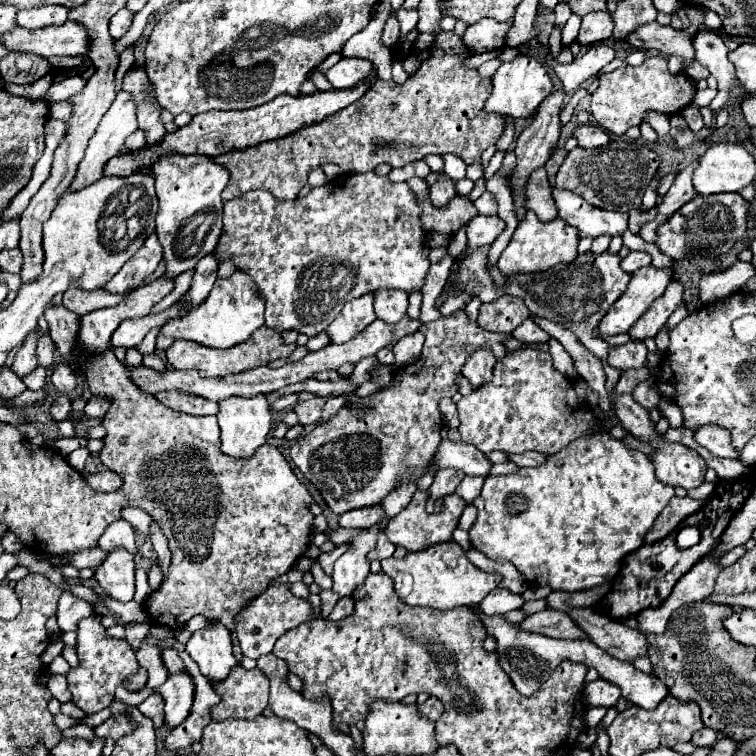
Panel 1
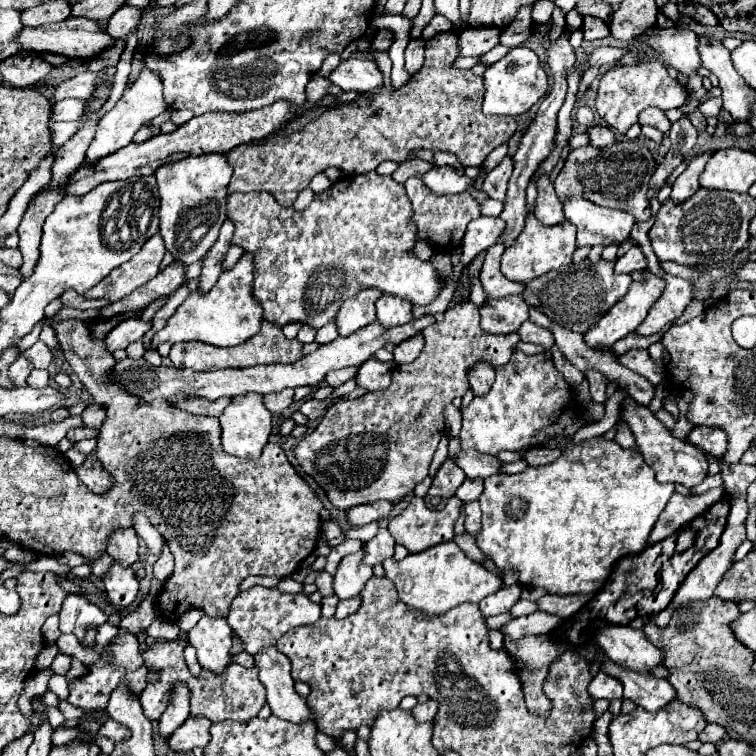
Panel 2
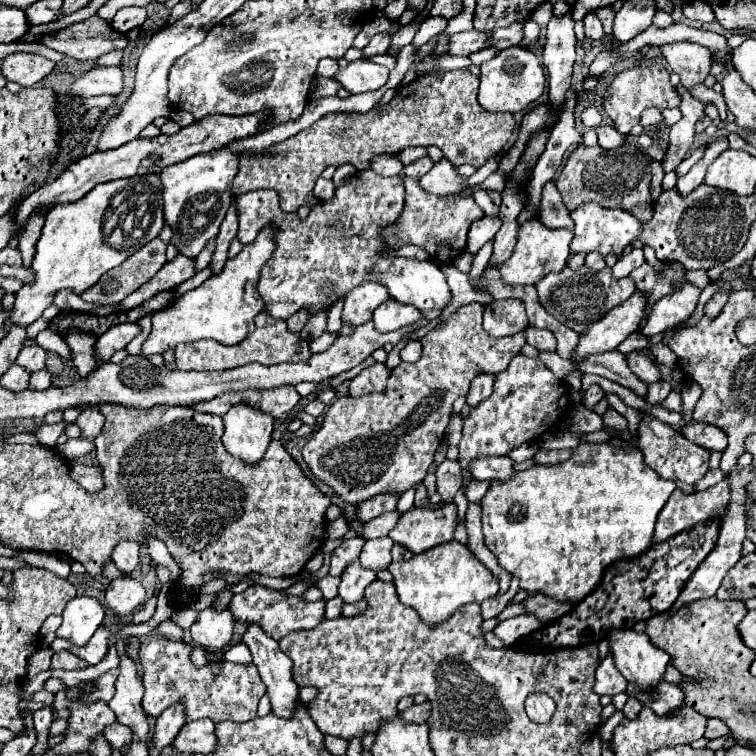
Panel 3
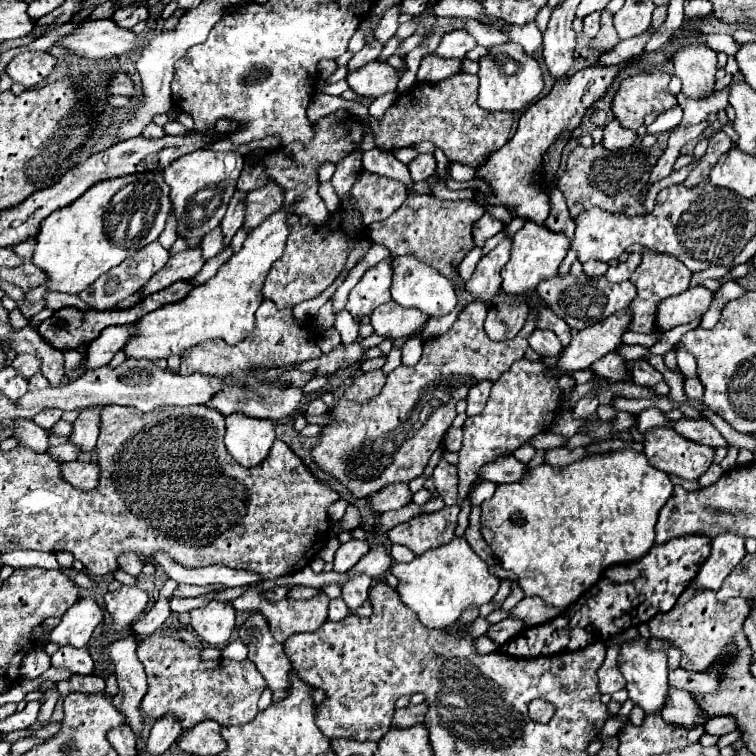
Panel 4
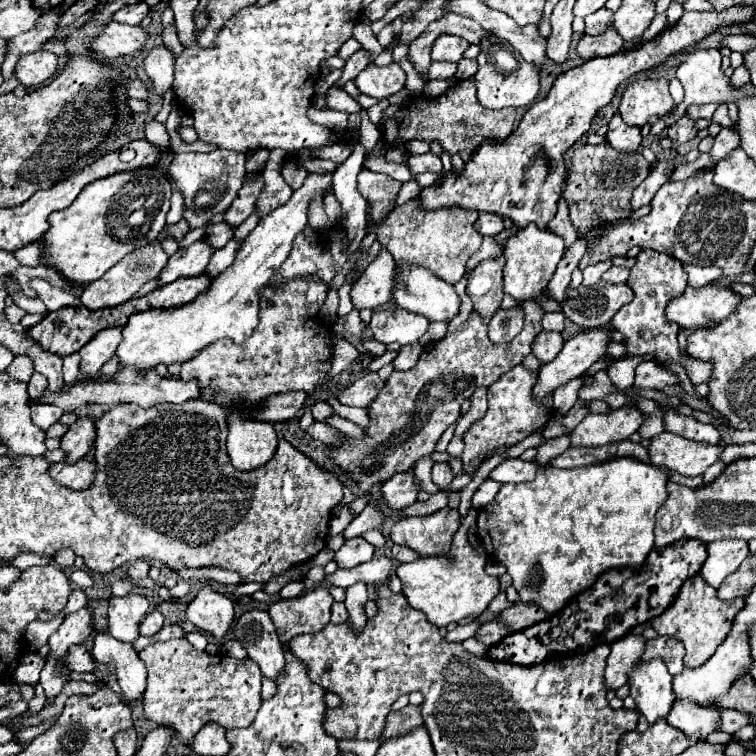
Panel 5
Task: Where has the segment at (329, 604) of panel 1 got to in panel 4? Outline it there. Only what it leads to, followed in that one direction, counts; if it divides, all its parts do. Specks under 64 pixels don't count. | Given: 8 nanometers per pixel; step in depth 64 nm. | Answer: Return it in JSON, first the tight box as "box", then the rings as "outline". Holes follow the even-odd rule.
{"box":[328,598,348,620],"outline":[[[336,598],[336,600],[330,600],[330,608],[328,608],[328,620],[344,620],[348,616],[348,606],[344,604],[344,600]]]}

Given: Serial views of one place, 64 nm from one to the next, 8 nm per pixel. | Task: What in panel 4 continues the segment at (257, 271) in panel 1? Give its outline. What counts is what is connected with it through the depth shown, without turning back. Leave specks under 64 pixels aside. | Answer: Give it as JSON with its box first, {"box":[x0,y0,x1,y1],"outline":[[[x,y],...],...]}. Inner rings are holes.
{"box":[242,170,456,318],"outline":[[[362,170],[348,194],[352,202],[342,204],[336,212],[328,214],[322,224],[310,222],[308,226],[302,226],[296,214],[288,216],[290,234],[286,238],[286,248],[264,280],[262,294],[266,300],[272,300],[278,308],[294,308],[304,300],[320,296],[346,270],[348,254],[366,236],[366,228],[372,222],[388,218],[402,206],[406,200],[406,186],[400,180]],[[266,184],[264,188],[248,192],[242,228],[250,234],[268,216],[278,212],[278,208],[282,208],[282,192],[280,192],[280,188],[276,188],[276,184]],[[396,256],[392,258],[392,300],[398,302],[400,306],[412,306],[422,310],[426,316],[432,318],[440,318],[448,312],[454,310],[456,306],[456,294],[452,288],[452,282],[442,276],[438,270],[434,270],[432,266],[424,264],[422,260],[414,258],[414,256]]]}

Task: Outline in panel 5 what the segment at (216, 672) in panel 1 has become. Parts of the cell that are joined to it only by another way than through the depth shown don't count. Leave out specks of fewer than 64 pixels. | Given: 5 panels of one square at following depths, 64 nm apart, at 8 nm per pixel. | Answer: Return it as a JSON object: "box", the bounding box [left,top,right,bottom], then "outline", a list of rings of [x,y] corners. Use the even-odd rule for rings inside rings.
{"box":[186,584,234,640],"outline":[[[206,584],[196,592],[192,604],[186,610],[188,620],[200,630],[210,634],[216,640],[222,640],[230,624],[234,620],[234,602],[224,596],[212,592]]]}

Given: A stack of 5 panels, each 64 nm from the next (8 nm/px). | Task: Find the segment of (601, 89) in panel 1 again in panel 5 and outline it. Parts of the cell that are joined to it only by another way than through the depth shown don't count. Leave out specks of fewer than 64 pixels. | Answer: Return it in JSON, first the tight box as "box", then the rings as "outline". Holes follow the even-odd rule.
{"box":[618,78,674,126],"outline":[[[638,78],[626,86],[618,114],[628,126],[644,126],[650,116],[664,116],[674,106],[666,78]]]}

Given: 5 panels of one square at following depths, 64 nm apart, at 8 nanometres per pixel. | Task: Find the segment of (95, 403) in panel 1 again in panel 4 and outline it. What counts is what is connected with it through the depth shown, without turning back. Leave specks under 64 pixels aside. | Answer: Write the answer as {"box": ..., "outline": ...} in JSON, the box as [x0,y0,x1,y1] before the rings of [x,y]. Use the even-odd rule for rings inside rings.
{"box":[70,408,100,452],"outline":[[[94,408],[82,410],[80,416],[74,422],[74,432],[70,436],[70,442],[82,446],[84,452],[94,450],[96,446],[96,438],[100,432],[100,414]]]}

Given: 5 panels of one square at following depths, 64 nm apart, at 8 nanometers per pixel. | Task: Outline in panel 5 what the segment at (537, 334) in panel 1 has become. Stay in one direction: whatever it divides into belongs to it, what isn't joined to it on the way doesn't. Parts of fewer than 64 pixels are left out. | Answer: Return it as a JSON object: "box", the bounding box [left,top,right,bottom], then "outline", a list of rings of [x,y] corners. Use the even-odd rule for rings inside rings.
{"box":[532,330,564,364],"outline":[[[542,330],[532,342],[532,352],[544,364],[548,360],[554,360],[562,346],[564,346],[564,338],[562,338],[560,332],[544,332]]]}

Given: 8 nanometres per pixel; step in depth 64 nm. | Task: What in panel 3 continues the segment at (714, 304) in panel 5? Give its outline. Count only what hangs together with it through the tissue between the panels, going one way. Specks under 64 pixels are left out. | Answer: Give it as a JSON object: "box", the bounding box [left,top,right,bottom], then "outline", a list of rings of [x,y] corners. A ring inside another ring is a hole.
{"box":[640,282,700,336],"outline":[[[684,282],[676,292],[660,298],[652,306],[646,318],[646,326],[640,332],[644,332],[644,336],[654,336],[678,322],[684,322],[688,316],[692,316],[698,304],[698,296],[700,296],[700,288]]]}

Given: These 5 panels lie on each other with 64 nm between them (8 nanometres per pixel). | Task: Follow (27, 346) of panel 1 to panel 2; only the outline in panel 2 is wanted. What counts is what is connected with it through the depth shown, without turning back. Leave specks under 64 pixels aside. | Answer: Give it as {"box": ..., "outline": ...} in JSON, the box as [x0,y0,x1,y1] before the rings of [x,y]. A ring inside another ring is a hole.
{"box":[10,354,32,386],"outline":[[[20,354],[10,364],[10,378],[12,378],[12,382],[16,386],[26,386],[26,378],[30,376],[30,372],[32,372],[32,364],[30,364],[30,360],[24,354]]]}

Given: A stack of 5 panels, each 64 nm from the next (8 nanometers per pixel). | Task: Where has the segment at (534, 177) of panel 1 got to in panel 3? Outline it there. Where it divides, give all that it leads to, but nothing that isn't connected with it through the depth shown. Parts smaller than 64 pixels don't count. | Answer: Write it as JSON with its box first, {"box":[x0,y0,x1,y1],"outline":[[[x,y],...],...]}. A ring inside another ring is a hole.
{"box":[538,182,572,228],"outline":[[[546,182],[542,188],[542,200],[538,206],[538,218],[548,228],[570,228],[572,218],[568,208],[560,200],[560,192],[554,182]]]}

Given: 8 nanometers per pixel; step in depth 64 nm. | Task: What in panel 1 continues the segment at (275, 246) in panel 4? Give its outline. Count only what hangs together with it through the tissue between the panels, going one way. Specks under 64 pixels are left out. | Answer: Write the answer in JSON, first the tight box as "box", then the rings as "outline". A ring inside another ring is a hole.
{"box":[160,272,264,348],"outline":[[[234,272],[228,280],[216,280],[210,296],[196,308],[192,308],[184,318],[168,320],[160,328],[164,336],[186,338],[210,348],[230,348],[252,336],[264,324],[264,296],[258,286],[244,272]]]}

